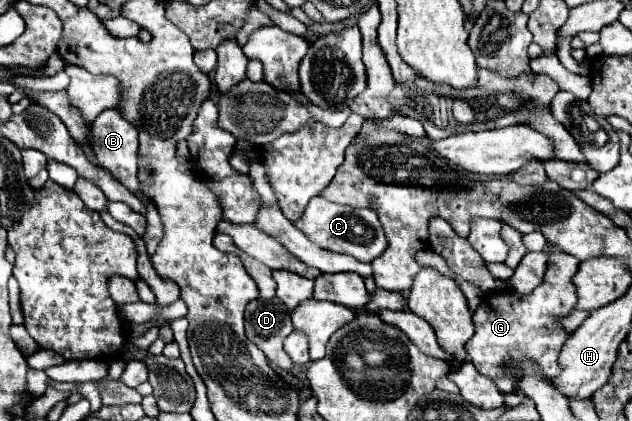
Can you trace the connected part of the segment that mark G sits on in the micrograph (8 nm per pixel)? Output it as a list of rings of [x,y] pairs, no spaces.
[[[547,244],[545,248],[549,256],[547,272],[537,290],[529,296],[521,296],[513,290],[503,290],[499,294],[487,294],[481,302],[481,306],[473,314],[473,326],[475,334],[465,344],[465,350],[473,362],[473,366],[487,378],[491,378],[497,388],[505,394],[517,392],[517,380],[505,380],[505,364],[511,360],[533,360],[541,366],[541,374],[545,378],[553,378],[557,374],[559,364],[557,356],[561,352],[563,342],[569,338],[565,330],[561,330],[559,318],[563,314],[569,314],[577,302],[575,290],[573,290],[573,276],[579,268],[579,260],[575,256],[569,256],[561,252],[557,246]]]

